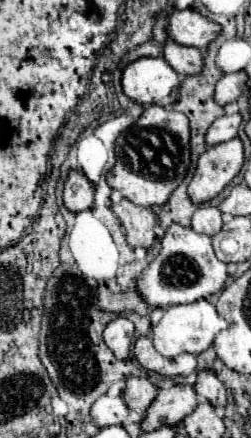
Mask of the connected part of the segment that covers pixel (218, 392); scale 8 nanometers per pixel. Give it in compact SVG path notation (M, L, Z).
M201 370L197 374L197 380L195 380L193 388L195 388L199 398L209 400L215 408L225 408L225 402L227 402L225 386L223 386L223 382L217 378L217 374L213 370Z

